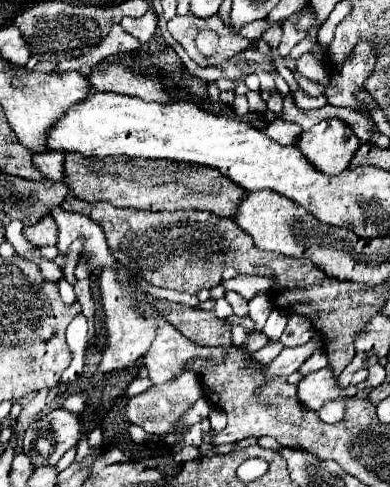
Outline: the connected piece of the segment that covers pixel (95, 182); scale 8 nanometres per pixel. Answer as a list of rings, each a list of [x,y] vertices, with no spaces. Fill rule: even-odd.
[[[77,152],[65,154],[65,184],[71,188],[71,194],[75,198],[81,198],[85,202],[111,202],[119,208],[137,208],[137,210],[207,210],[213,212],[219,218],[233,218],[239,200],[247,196],[245,188],[239,188],[237,184],[231,184],[227,176],[221,172],[215,172],[213,168],[203,168],[201,164],[175,164],[167,160],[127,160],[127,158],[83,158]]]

